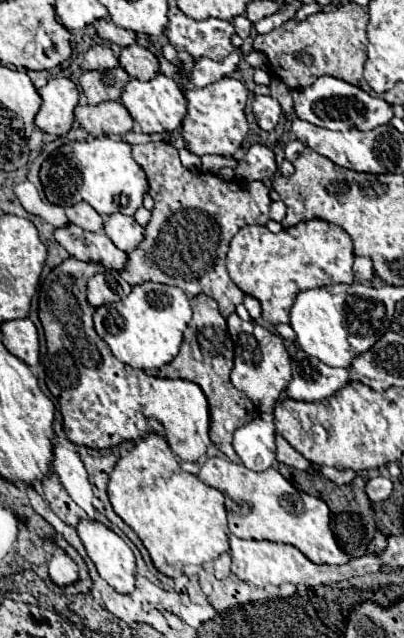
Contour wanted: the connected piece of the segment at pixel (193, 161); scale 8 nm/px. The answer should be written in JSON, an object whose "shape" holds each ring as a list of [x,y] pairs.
{"shape":[[[180,149],[179,156],[182,164],[190,169],[191,171],[200,171],[201,170],[201,158],[197,155],[191,153],[187,149]]]}

